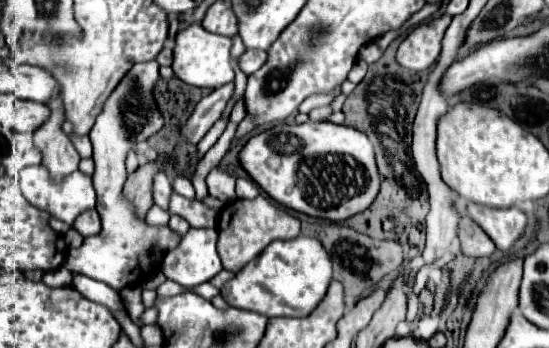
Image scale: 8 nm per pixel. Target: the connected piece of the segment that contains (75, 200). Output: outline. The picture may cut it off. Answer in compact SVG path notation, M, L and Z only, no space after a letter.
M42 164L38 166L26 166L20 172L20 188L24 192L24 198L34 204L36 208L46 210L50 216L66 222L68 226L74 224L76 216L88 208L96 206L96 192L92 188L92 178L78 172L72 172L70 176L66 176L66 180L50 180L50 172L46 172L46 168L42 168Z

